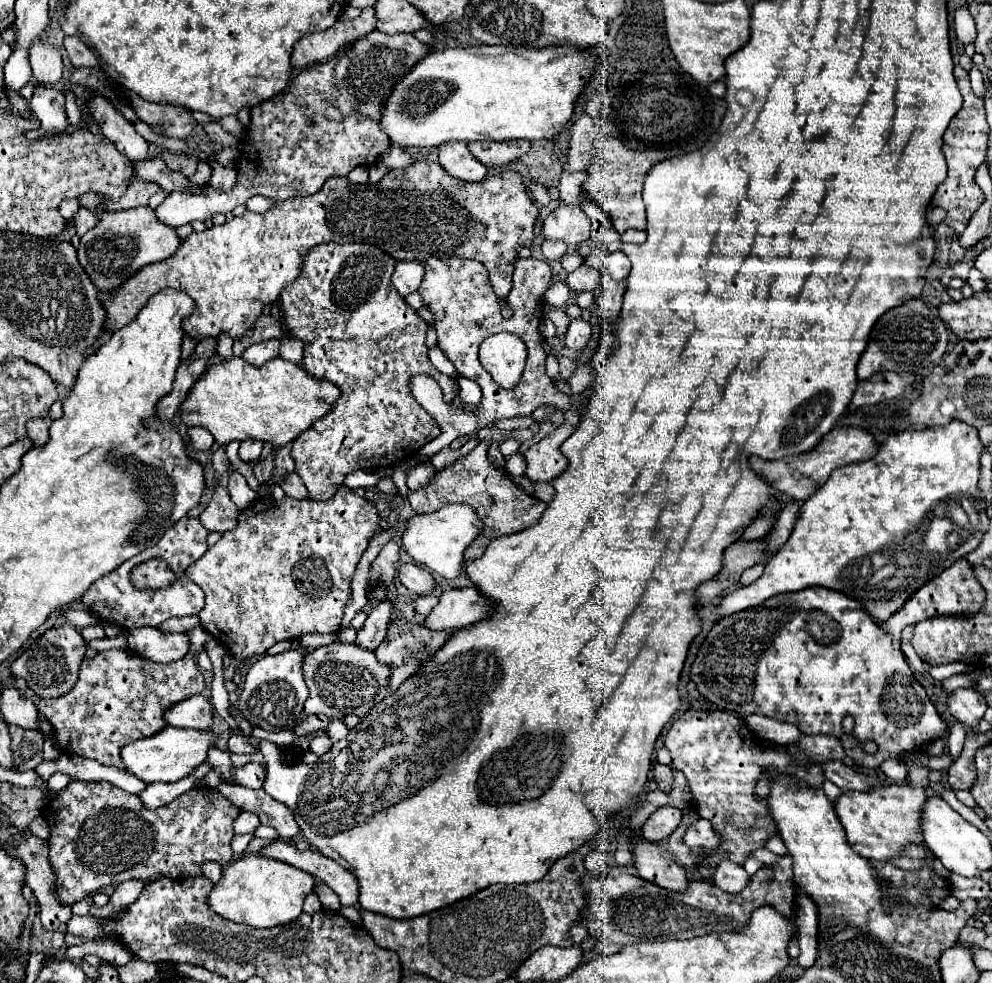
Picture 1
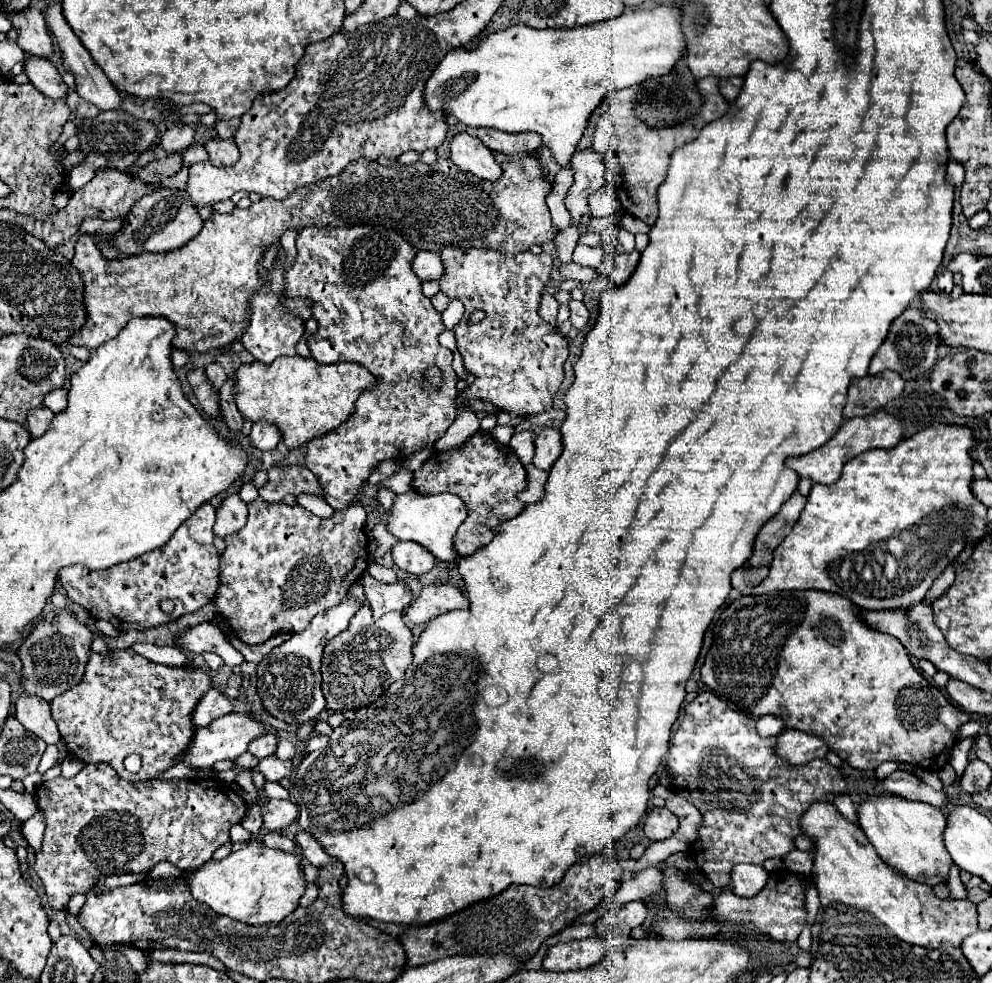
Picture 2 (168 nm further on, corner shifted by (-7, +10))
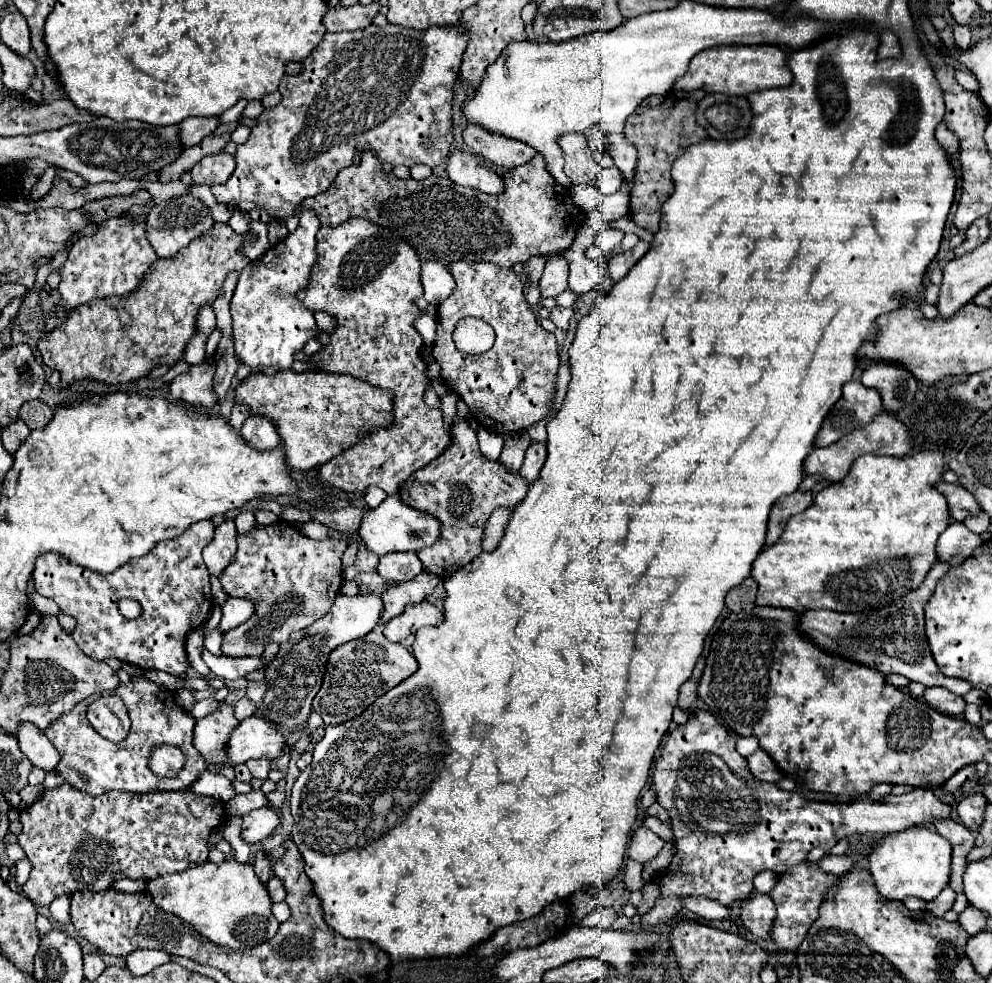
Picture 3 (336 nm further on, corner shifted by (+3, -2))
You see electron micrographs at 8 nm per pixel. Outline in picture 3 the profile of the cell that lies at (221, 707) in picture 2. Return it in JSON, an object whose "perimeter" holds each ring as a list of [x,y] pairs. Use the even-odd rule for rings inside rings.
{"perimeter":[[[222,703],[222,707],[196,721],[194,727],[194,747],[206,757],[206,763],[214,763],[214,759],[224,761],[224,743],[228,741],[228,733],[238,725],[234,717],[234,707]]]}

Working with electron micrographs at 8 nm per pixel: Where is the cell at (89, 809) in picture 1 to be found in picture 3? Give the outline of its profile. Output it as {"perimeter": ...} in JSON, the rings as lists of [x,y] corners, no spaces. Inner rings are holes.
{"perimeter":[[[68,783],[46,789],[30,807],[20,811],[22,831],[18,835],[18,845],[32,863],[32,873],[22,889],[30,901],[40,907],[48,907],[58,895],[104,891],[110,889],[114,881],[124,877],[150,881],[166,873],[184,871],[190,865],[202,865],[208,861],[210,833],[216,827],[222,827],[224,821],[224,803],[220,799],[190,791],[90,795]]]}

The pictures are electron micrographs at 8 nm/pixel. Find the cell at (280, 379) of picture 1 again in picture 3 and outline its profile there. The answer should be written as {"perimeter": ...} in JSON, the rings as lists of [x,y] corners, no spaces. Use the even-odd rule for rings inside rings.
{"perimeter":[[[292,369],[276,375],[252,373],[236,389],[236,403],[246,405],[250,415],[262,415],[276,425],[286,453],[286,465],[292,469],[316,469],[330,457],[342,453],[358,441],[358,433],[392,423],[392,393],[372,387],[350,375],[332,373],[296,373]]]}

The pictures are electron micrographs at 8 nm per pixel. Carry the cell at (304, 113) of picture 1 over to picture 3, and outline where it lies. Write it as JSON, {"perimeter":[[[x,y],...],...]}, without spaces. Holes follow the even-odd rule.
{"perimeter":[[[462,23],[448,25],[448,27],[428,27],[424,31],[406,29],[406,27],[398,27],[398,25],[386,25],[386,27],[370,25],[370,27],[360,29],[360,31],[326,33],[322,43],[316,47],[316,51],[312,51],[302,61],[302,71],[296,73],[296,75],[288,75],[288,77],[284,77],[284,81],[280,81],[282,101],[272,109],[264,109],[264,113],[260,117],[256,117],[256,127],[252,127],[250,139],[236,147],[236,153],[234,153],[236,171],[232,173],[232,177],[224,185],[210,185],[216,201],[224,203],[224,205],[240,207],[242,211],[264,209],[274,219],[288,219],[290,215],[294,215],[296,205],[300,201],[304,201],[306,197],[314,197],[314,195],[326,191],[332,185],[332,181],[336,179],[336,175],[344,167],[352,165],[352,159],[354,159],[356,151],[358,149],[366,151],[368,145],[376,153],[376,157],[380,161],[386,161],[388,165],[412,167],[416,163],[424,163],[428,167],[436,167],[448,155],[450,145],[452,145],[452,87],[454,87],[454,81],[456,81],[456,77],[460,73],[462,55],[464,55],[466,47],[468,47],[468,39],[470,39],[470,31]]]}

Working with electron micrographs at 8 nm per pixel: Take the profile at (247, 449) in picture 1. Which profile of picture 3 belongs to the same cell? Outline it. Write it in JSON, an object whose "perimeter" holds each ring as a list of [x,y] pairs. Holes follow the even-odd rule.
{"perimeter":[[[260,415],[248,417],[240,429],[240,435],[250,447],[254,447],[258,451],[276,449],[280,445],[280,437],[278,437],[272,421],[268,421],[266,417],[260,417]]]}

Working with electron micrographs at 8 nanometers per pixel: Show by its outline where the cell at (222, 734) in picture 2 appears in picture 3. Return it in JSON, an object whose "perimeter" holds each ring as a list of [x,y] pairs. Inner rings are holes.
{"perimeter":[[[252,715],[230,731],[230,739],[224,747],[226,761],[216,763],[216,769],[222,771],[224,767],[234,767],[248,759],[276,759],[282,755],[284,745],[286,739],[274,725]]]}

